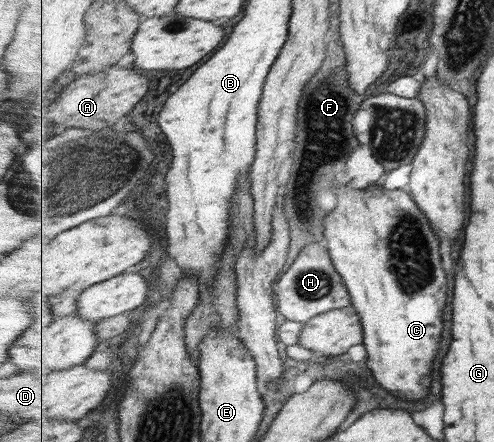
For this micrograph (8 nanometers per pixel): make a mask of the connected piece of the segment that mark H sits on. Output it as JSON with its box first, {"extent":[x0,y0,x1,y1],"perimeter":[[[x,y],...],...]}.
{"extent":[275,242,352,324],"perimeter":[[[324,242],[311,243],[291,264],[289,270],[279,277],[275,285],[278,313],[286,320],[307,324],[322,313],[344,308],[352,304],[351,294],[347,290],[346,281],[335,269],[330,251]]]}

